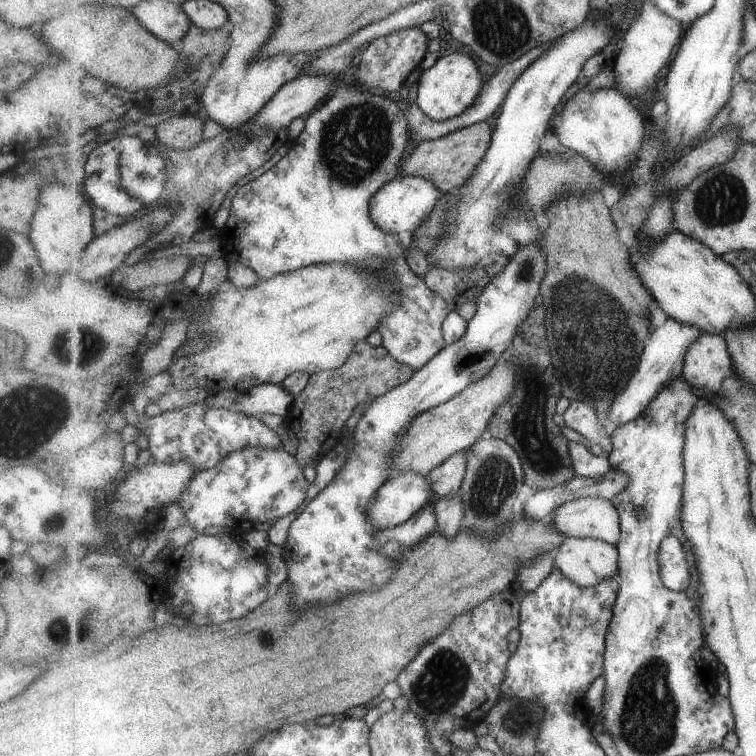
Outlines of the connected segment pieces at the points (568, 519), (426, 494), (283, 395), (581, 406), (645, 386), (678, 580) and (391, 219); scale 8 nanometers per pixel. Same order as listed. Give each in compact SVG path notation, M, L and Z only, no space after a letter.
M587 497L569 501L554 510L553 521L567 538L599 539L613 546L622 540L619 509L613 501Z
M411 472L389 478L370 502L370 523L382 531L407 522L430 504L433 496L430 484L426 476Z
M283 383L264 384L252 388L248 395L241 395L235 411L259 418L263 413L286 418L294 408L295 399L296 396Z
M571 400L569 406L564 410L563 418L565 426L583 435L588 444L591 440L593 444L599 445L607 455L610 454L614 442L610 441L605 428L601 428L599 418L589 404L581 400Z
M668 317L660 327L655 328L654 333L651 334L651 342L647 342L647 350L643 352L635 378L629 382L627 390L617 398L611 410L611 422L617 422L617 426L620 427L641 416L643 410L648 408L666 386L682 376L687 351L703 333L705 332L701 327L671 317Z
M678 536L667 537L658 552L659 566L667 587L674 591L685 590L691 582L689 564L685 558L683 542Z
M400 172L391 182L384 184L383 188L372 198L370 215L379 228L407 238L423 224L443 196L443 192L429 179L405 176Z

